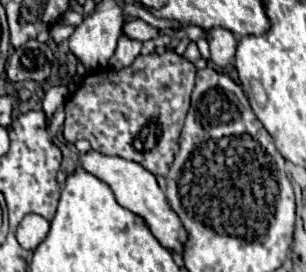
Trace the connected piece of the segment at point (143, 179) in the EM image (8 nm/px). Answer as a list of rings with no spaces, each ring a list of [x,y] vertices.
[[[92,150],[88,154],[82,154],[78,166],[82,166],[90,174],[94,174],[102,182],[106,182],[112,188],[112,192],[114,192],[114,196],[116,196],[116,200],[118,200],[120,206],[124,206],[124,208],[132,210],[134,214],[142,216],[146,220],[146,224],[150,226],[154,238],[166,250],[176,252],[176,254],[182,254],[182,246],[184,246],[184,240],[188,238],[188,232],[180,224],[180,218],[176,216],[176,212],[172,212],[172,208],[170,208],[170,204],[166,200],[166,194],[158,186],[154,174],[150,174],[142,164],[124,160],[120,156],[106,156],[106,154],[100,154],[96,150]]]

